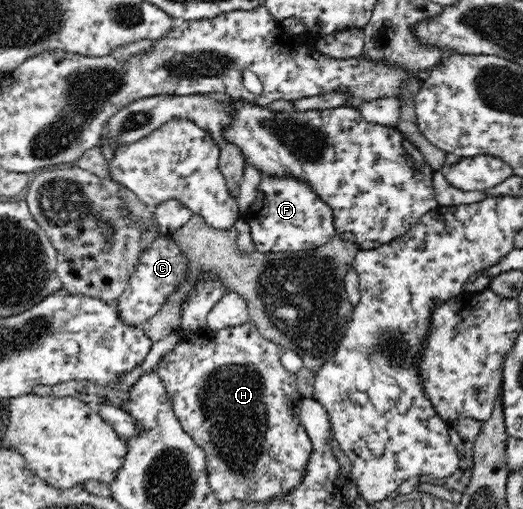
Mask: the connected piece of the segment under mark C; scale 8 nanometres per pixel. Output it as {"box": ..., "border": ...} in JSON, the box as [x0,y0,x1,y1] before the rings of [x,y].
{"box":[117,234,189,327],"border":[[[160,234],[147,250],[141,251],[141,260],[117,300],[117,311],[123,323],[127,323],[128,326],[139,327],[151,316],[155,316],[165,304],[165,300],[185,283],[189,269],[188,259],[181,253],[179,245],[172,240],[170,234],[164,235]]]}

